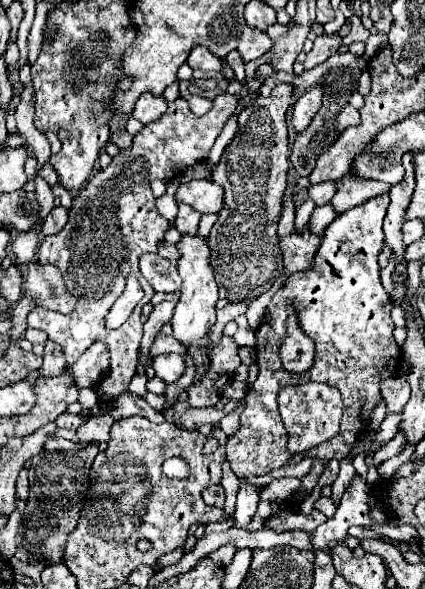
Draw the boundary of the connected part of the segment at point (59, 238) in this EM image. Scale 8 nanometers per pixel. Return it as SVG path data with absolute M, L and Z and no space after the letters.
M229 93L220 94L217 96L213 110L209 110L203 118L197 118L189 110L189 104L183 98L177 98L175 102L171 102L169 108L167 108L167 112L159 118L159 122L147 124L133 138L131 148L121 150L119 156L115 156L115 160L105 170L101 170L101 172L97 172L97 174L93 174L89 178L87 186L73 200L73 206L69 210L69 222L63 226L63 230L59 234L55 234L55 236L43 238L43 264L55 264L61 270L61 276L65 280L67 292L73 294L73 296L77 296L77 306L69 314L51 312L51 310L43 310L43 308L37 306L27 316L29 328L37 328L37 330L45 332L51 342L59 344L63 348L67 364L75 364L79 360L79 350L85 348L85 346L91 346L95 340L101 340L101 342L107 344L107 348L109 348L109 374L95 386L99 402L115 402L121 394L127 394L129 392L129 382L135 376L135 368L137 368L137 350L139 350L141 336L143 336L143 324L141 324L139 316L141 316L141 308L153 296L151 284L145 278L139 278L141 288L145 290L145 296L135 306L129 322L125 322L117 330L105 330L103 320L105 320L105 314L109 312L109 308L113 306L113 302L121 296L121 282L129 274L135 274L135 278L137 278L139 256L145 254L145 252L157 252L159 244L163 242L165 232L169 230L169 222L157 212L155 196L151 192L151 182L157 180L157 178L171 180L173 176L177 176L181 170L193 166L195 162L207 160L211 146L215 144L215 140L217 140L223 124L235 112L237 104L238 99L235 95Z

